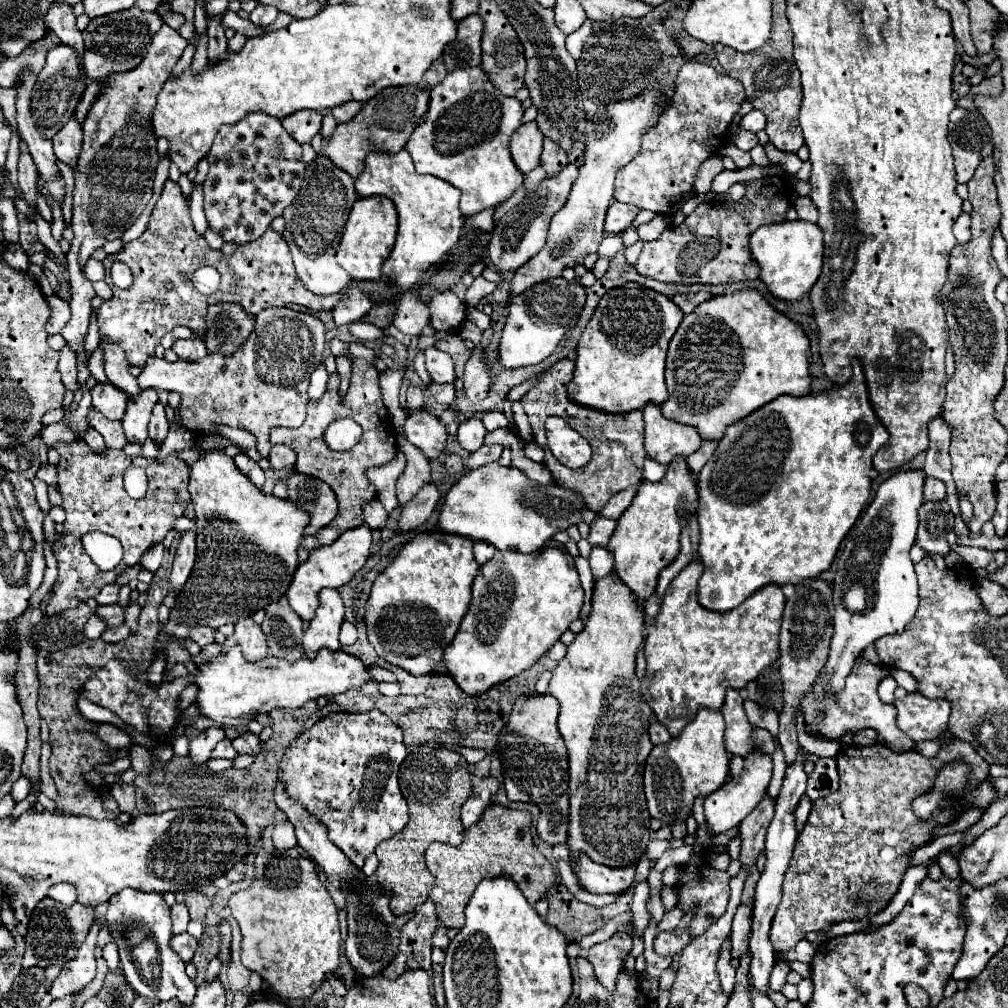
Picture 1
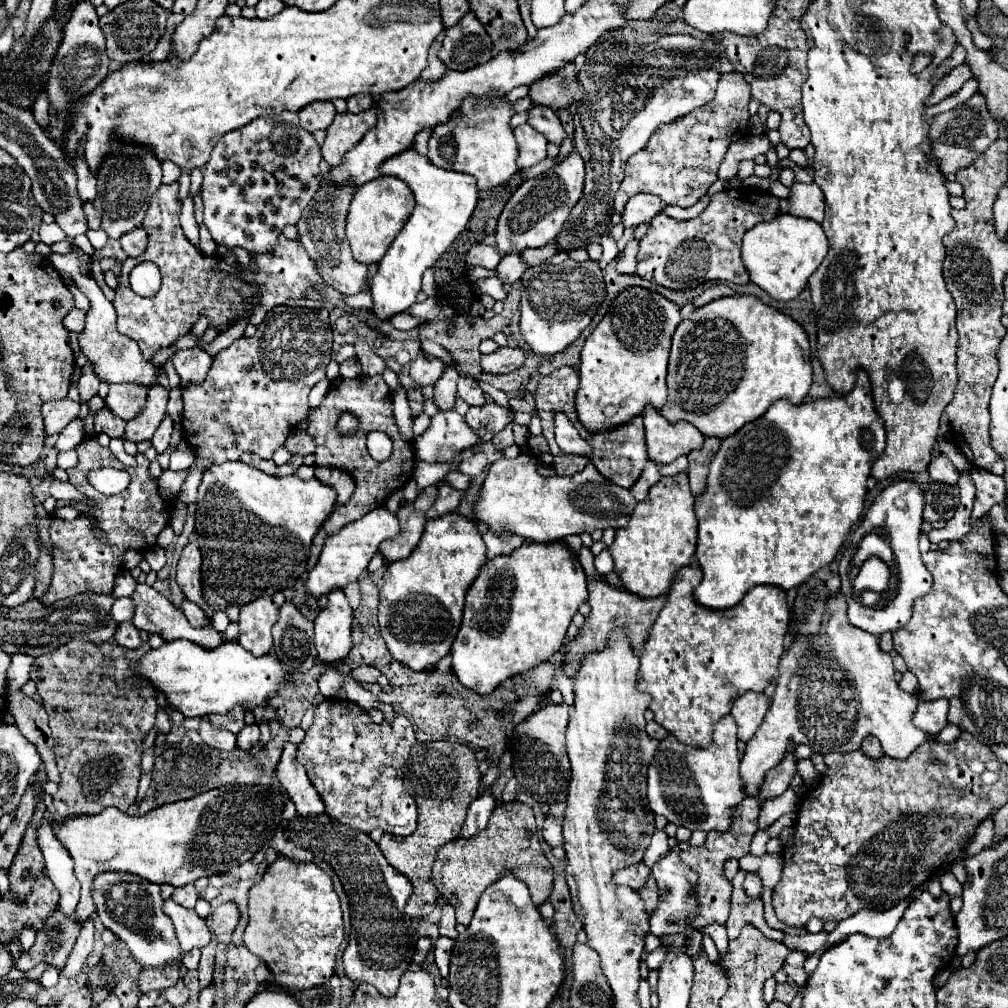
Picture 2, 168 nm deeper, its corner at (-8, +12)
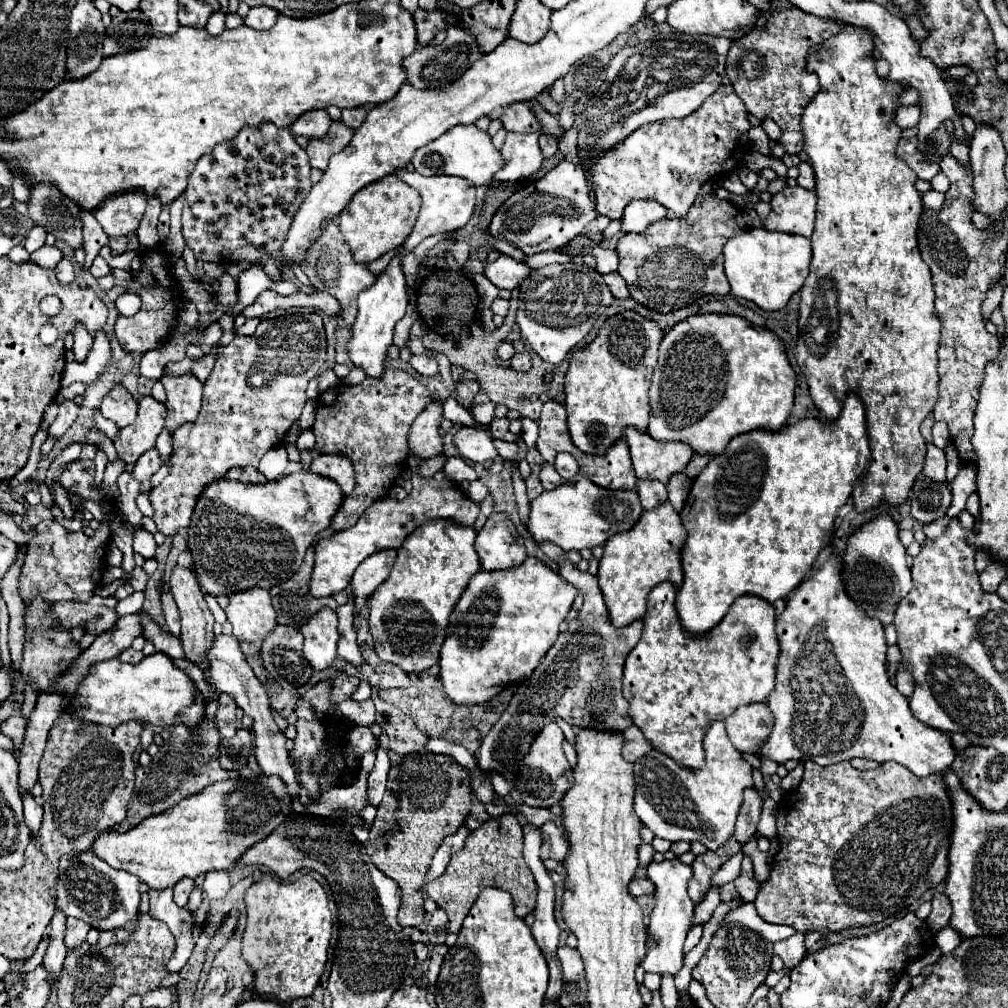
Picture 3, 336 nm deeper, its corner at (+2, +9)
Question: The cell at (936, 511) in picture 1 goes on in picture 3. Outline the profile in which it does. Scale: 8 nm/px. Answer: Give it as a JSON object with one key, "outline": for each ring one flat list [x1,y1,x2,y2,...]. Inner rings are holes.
{"outline":[[918,476,910,492,910,512,918,522,928,524,946,516,950,500,952,494,946,482,934,482,926,476]]}

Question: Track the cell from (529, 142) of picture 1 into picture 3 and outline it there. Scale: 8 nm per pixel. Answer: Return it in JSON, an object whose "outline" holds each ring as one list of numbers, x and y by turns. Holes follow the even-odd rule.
{"outline":[[508,132,504,146,502,146,502,158,504,166,494,174,494,180,498,182,516,182,520,178,528,178,530,174,538,172,542,166,542,150,538,146,540,134,528,132,528,134,514,134]]}

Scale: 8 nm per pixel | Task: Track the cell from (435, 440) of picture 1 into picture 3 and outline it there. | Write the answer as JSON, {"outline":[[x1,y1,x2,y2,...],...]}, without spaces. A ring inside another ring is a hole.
{"outline":[[464,426,462,430,458,430,454,444,458,446,460,454,472,462,486,462,486,460,498,458,494,438,478,428]]}

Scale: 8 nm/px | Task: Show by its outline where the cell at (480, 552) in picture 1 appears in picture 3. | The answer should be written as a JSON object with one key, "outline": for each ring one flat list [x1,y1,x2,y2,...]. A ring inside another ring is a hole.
{"outline":[[494,512,486,520,484,528,476,536,474,546,480,556,482,568,488,572,520,566,528,558,524,542,516,532,514,522,508,514,500,512]]}

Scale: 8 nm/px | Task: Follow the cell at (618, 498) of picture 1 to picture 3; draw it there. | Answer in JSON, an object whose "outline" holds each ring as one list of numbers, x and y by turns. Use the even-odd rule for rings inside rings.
{"outline":[[638,480,636,492,638,492,638,496,640,496,640,500,642,500,642,506,644,506,646,510,654,510,656,506,660,506,662,502,668,500,666,486,664,486,664,484,650,482,650,480]]}

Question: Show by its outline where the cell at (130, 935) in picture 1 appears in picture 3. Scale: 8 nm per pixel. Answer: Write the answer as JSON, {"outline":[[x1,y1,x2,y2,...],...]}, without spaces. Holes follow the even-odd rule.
{"outline":[[78,852,74,856,64,854,60,858,60,872,56,884,56,910,64,912,66,916,86,920,92,928,114,930,140,914,138,884,138,876,108,866,92,852]]}

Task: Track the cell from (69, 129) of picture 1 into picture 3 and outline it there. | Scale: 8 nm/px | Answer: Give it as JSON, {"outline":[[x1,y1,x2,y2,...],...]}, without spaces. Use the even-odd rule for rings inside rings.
{"outline":[[82,210,82,224,84,224,84,252,86,252,86,260,84,260,84,268,90,270,92,260,98,256,100,248,108,246,108,236,104,234,102,226,98,224,98,220,94,218,94,214,84,212]]}

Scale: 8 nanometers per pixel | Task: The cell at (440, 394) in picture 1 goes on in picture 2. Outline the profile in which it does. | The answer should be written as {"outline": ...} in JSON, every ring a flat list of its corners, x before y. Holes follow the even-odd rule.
{"outline":[[460,377,458,379,458,397,468,405,484,405,484,391,480,389,474,377]]}

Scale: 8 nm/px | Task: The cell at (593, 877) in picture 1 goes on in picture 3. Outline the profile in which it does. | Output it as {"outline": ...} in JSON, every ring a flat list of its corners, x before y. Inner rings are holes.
{"outline":[[634,878,630,882,630,894,632,896,654,896,654,882,648,878,644,878,644,880]]}

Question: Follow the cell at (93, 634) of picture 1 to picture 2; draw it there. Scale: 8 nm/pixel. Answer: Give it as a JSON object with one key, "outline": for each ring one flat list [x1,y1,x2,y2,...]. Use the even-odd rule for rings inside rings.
{"outline":[[122,597,122,599,116,599,114,605,112,605,112,619,116,623,122,623,122,621,130,621,132,619,132,613,134,613,134,605,132,605,132,599,130,597]]}

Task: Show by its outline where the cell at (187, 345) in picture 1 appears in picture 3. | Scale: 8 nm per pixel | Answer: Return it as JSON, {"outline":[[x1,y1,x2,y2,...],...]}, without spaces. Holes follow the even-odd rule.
{"outline":[[162,376,160,380,166,390,166,430,174,434,182,424,196,422,202,406,202,382,192,376]]}

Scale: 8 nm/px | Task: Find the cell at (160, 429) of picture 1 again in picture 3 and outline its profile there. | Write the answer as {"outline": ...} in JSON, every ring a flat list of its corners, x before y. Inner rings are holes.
{"outline":[[154,450,146,452,146,456,142,456,142,460,138,460,138,464,134,464,134,470,132,470,132,476,134,480,142,482,142,480,150,480,152,474,156,474,160,468,160,456]]}

